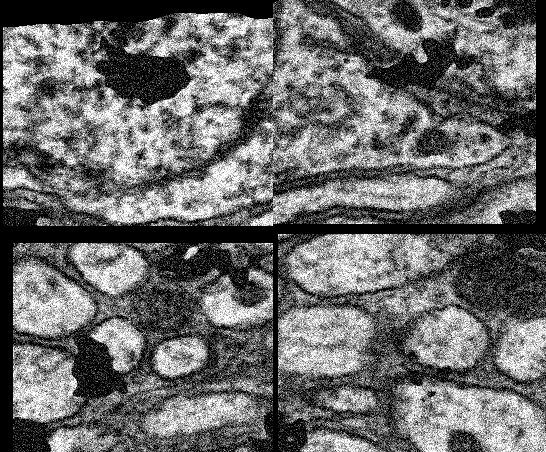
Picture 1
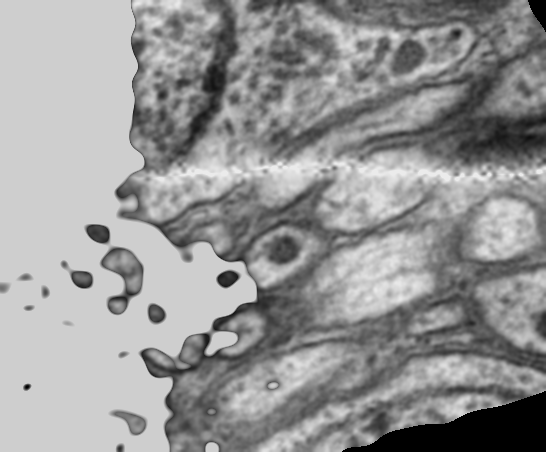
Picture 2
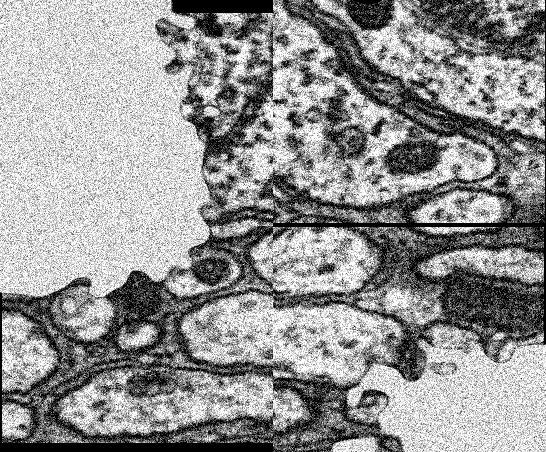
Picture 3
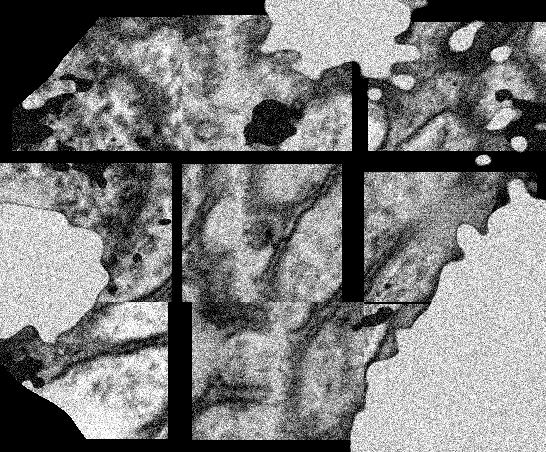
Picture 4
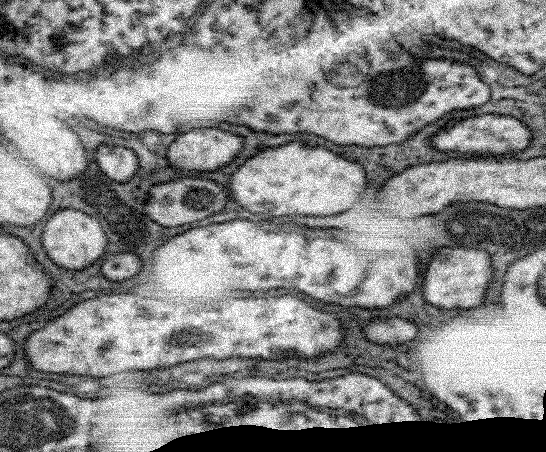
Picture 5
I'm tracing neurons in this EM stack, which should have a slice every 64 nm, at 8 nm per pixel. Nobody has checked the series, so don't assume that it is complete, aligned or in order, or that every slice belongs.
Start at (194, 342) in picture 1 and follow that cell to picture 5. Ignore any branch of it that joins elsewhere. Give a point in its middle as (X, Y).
(119, 268)

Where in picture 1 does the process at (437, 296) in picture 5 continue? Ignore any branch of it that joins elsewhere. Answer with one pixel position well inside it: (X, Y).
(451, 339)

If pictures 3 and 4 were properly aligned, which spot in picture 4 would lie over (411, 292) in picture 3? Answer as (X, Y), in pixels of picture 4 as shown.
(423, 87)

